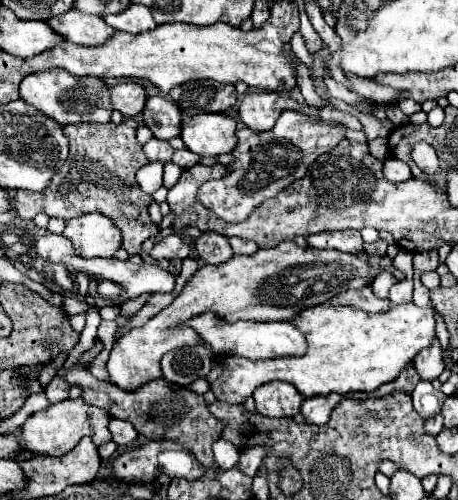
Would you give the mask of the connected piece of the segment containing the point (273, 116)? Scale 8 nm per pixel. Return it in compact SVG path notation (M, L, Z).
M247 92L239 106L239 118L247 128L261 132L261 130L273 128L279 114L287 108L297 108L297 110L303 110L303 112L315 114L315 116L319 114L317 110L307 108L307 106L291 100L289 96L281 96L277 92Z

